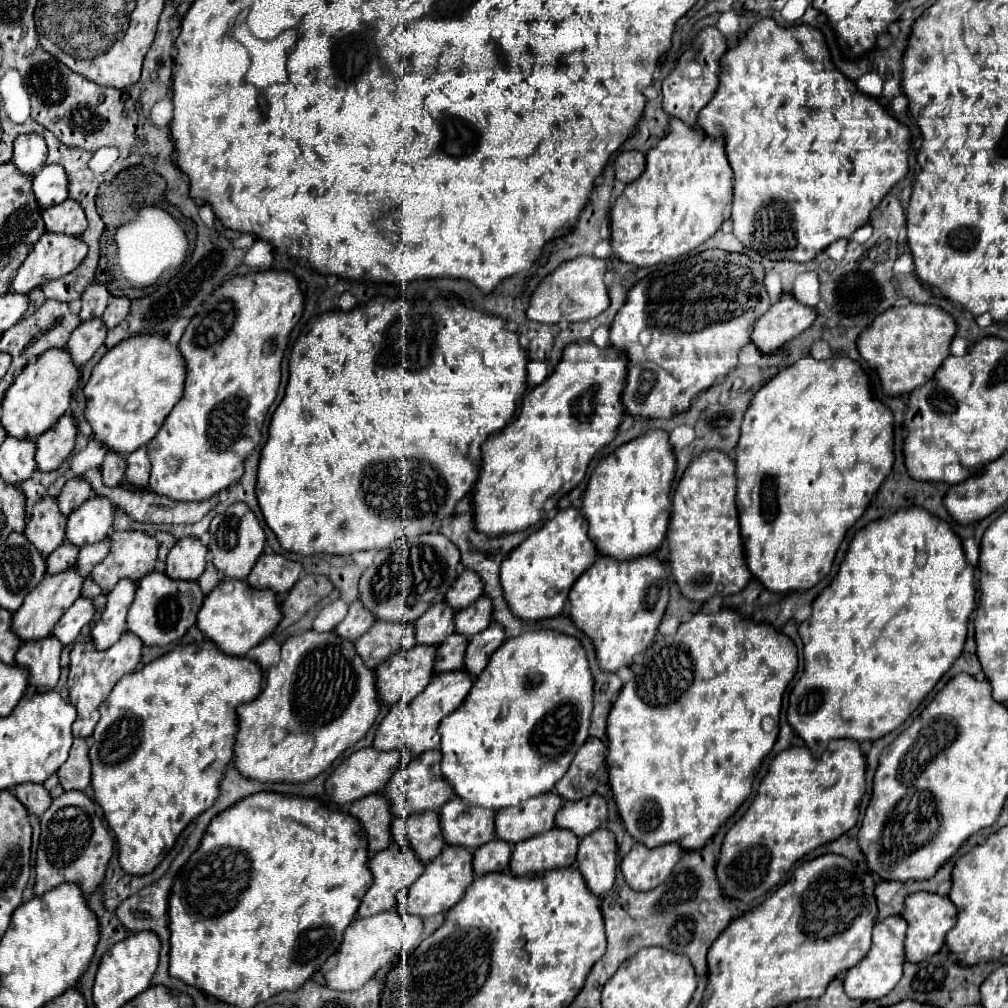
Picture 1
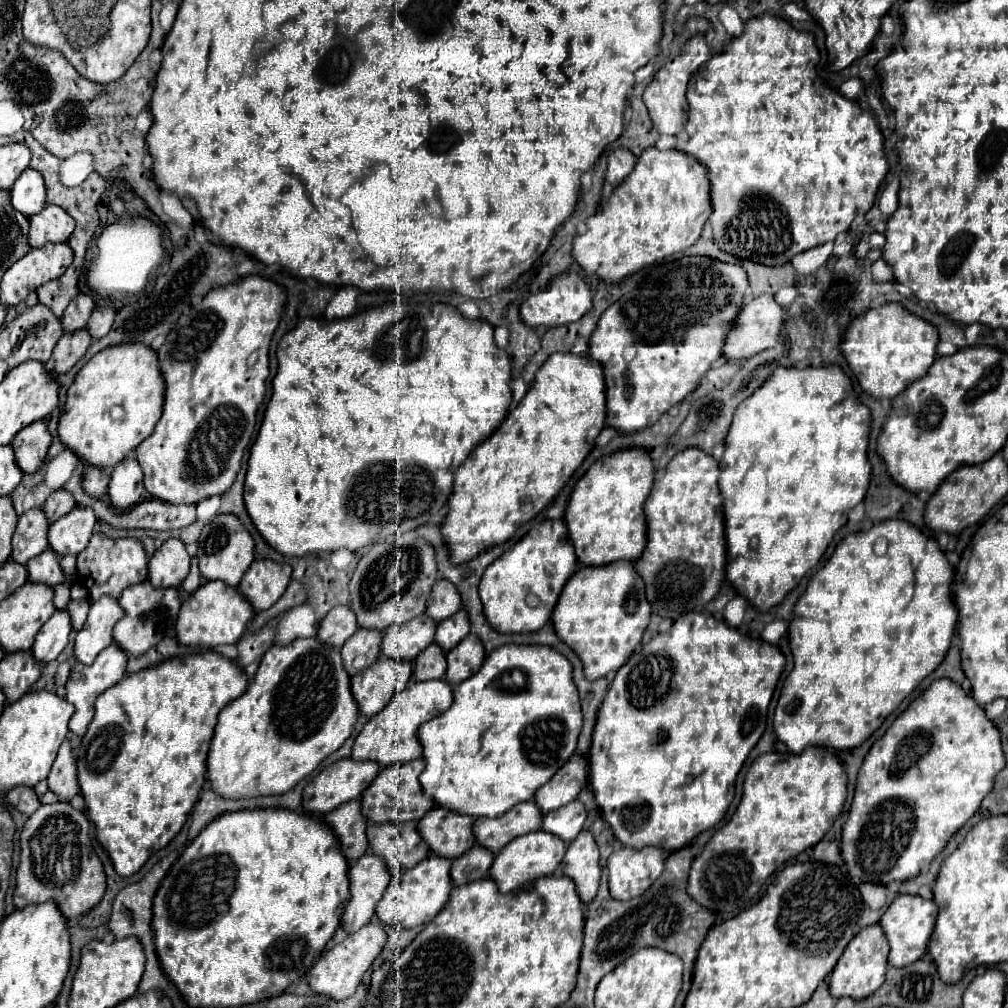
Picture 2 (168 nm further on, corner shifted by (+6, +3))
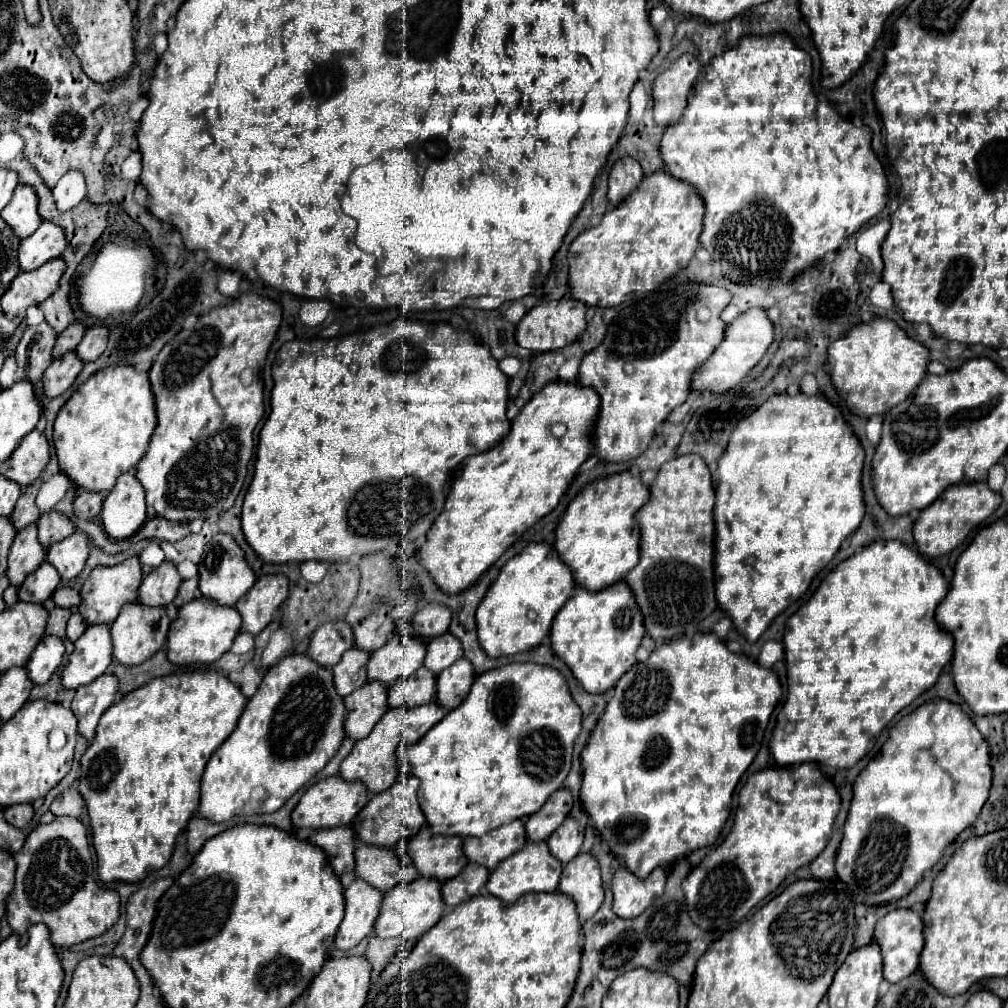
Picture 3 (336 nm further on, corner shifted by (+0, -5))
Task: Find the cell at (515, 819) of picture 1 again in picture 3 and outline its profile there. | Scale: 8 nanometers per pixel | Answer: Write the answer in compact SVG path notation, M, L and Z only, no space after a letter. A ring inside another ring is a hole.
M516 819L514 823L498 827L496 831L490 831L480 839L476 837L464 839L464 853L468 855L468 861L484 865L486 869L492 871L500 861L514 855L526 845L524 825L526 825L524 819Z

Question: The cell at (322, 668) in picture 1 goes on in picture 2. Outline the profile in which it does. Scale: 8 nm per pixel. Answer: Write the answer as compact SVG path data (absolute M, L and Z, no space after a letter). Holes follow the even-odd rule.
M316 637L296 639L284 647L270 647L246 693L240 699L234 699L218 715L206 759L206 781L210 787L214 787L218 795L226 795L226 799L250 799L258 795L282 795L310 775L350 737L358 719L350 677L342 669L338 649L320 643Z

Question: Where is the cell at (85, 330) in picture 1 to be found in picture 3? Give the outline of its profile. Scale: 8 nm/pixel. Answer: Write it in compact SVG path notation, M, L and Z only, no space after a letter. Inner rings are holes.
M70 351L54 359L48 371L44 373L44 395L48 397L62 395L74 383L82 367L84 367L84 361L76 355L76 351Z

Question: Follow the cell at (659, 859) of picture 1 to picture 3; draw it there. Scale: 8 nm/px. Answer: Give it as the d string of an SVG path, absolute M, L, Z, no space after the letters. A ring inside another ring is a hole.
M620 867L614 873L612 893L614 893L614 913L632 919L646 911L666 889L666 873L662 867L656 867L648 877L640 879L630 873L626 867Z

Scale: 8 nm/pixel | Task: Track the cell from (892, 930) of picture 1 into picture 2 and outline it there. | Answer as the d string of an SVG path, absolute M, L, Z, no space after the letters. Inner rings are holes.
M878 925L864 927L850 941L850 947L846 947L846 951L838 959L834 971L830 973L830 979L828 979L830 993L834 995L834 999L842 999L842 997L866 999L878 987L882 987L884 975L886 975L886 965L888 965L888 941L886 941L884 933L880 931Z

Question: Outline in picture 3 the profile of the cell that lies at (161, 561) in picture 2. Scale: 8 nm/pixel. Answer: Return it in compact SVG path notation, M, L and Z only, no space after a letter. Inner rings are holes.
M164 561L160 567L156 567L154 571L150 571L144 577L144 581L138 589L140 603L156 605L156 607L168 605L178 595L180 585L182 585L182 577L180 577L176 565L172 565L170 561Z

